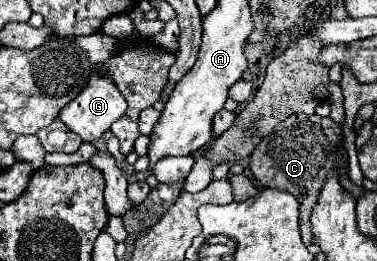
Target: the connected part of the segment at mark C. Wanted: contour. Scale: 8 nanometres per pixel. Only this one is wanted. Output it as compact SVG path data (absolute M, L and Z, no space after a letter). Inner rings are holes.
M290 115L284 119L272 135L268 135L264 141L260 141L258 149L250 155L250 171L252 175L262 183L262 187L268 189L282 189L292 193L300 203L300 233L304 245L312 243L312 231L310 231L310 213L316 205L318 193L324 185L324 179L330 171L330 167L338 161L338 147L342 139L342 129L338 123L334 123L330 117L318 117L318 115Z

